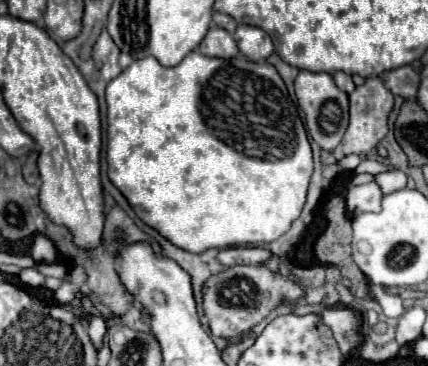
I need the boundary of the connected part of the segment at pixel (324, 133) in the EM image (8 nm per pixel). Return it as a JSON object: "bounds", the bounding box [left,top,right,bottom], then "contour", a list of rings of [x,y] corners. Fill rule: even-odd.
{"bounds":[296,71,348,151],"contour":[[[300,71],[296,81],[296,97],[298,105],[306,115],[306,129],[310,137],[326,151],[332,151],[344,137],[344,131],[348,127],[348,95],[336,87],[330,73],[312,73],[312,71]]]}

